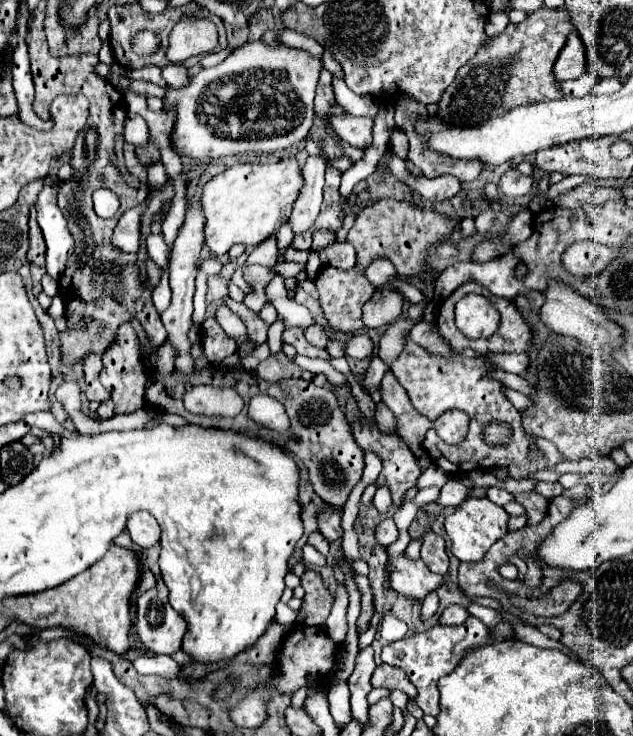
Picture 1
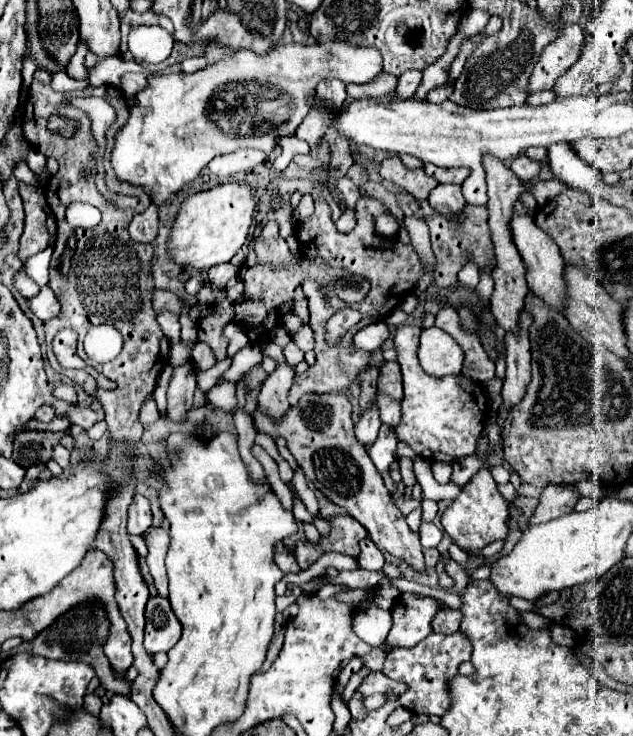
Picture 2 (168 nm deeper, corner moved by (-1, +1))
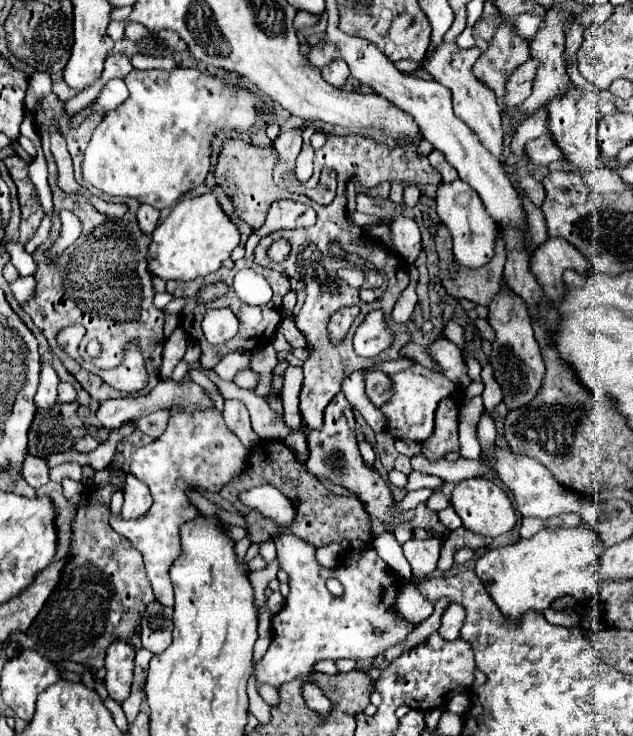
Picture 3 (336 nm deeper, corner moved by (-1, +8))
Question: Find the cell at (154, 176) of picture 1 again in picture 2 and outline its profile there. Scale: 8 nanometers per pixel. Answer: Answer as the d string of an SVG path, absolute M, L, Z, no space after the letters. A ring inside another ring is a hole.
M151 203L143 213L135 215L129 223L129 235L137 243L151 243L158 234L159 215L155 203Z

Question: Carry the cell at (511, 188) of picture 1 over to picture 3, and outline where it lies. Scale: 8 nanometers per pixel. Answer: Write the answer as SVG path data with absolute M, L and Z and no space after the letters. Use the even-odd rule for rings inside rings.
M549 132L539 136L539 138L535 138L535 140L531 140L531 142L527 142L525 148L527 148L529 160L539 164L539 166L547 166L547 164L559 160L561 154L563 154Z

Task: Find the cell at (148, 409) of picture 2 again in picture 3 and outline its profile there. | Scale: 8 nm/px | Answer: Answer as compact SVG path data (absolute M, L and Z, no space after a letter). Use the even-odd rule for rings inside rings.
M123 426L119 430L113 430L109 434L109 440L105 444L101 444L99 448L95 448L93 452L89 452L89 454L83 454L83 452L77 452L77 450L51 454L46 459L47 464L50 467L54 467L57 464L63 464L63 462L77 462L79 466L91 466L93 470L105 470L111 464L111 460L113 460L117 440L127 436L127 434L131 434L133 430L135 430L135 426Z

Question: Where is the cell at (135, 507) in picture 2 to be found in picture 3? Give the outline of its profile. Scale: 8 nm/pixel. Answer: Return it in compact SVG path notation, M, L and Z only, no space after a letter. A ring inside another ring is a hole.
M127 474L127 480L123 486L123 496L125 496L125 502L121 508L121 516L125 520L133 520L133 518L143 516L153 502L149 488L141 480L137 480L133 474Z

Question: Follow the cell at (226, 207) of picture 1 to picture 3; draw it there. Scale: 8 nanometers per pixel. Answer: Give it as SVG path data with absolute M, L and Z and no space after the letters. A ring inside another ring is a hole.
M207 192L197 198L187 198L181 200L163 220L163 224L153 230L147 252L149 274L165 282L195 280L219 270L235 246L239 246L239 230L219 208L215 194Z

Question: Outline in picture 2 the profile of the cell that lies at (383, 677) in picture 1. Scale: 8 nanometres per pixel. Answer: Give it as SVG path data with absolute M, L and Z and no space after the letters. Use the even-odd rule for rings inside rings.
M371 671L363 683L359 685L357 689L359 693L363 693L365 697L373 695L373 693L389 693L389 695L401 695L407 691L407 685L401 683L401 681L393 681L393 679L387 679L381 671Z

